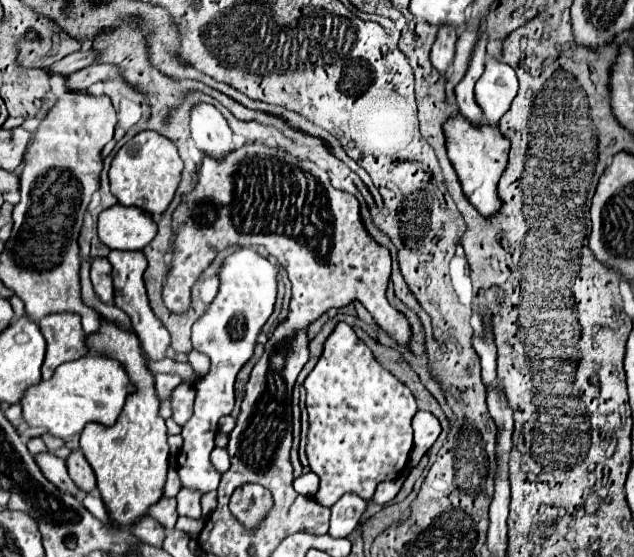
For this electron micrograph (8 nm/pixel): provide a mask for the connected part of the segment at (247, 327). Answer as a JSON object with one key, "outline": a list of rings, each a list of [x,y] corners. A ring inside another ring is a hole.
{"outline":[[[244,247],[236,253],[232,253],[220,271],[220,291],[216,295],[216,299],[210,303],[208,311],[194,323],[192,327],[192,345],[196,351],[204,353],[210,357],[210,369],[204,377],[200,377],[194,383],[196,389],[196,401],[194,401],[194,415],[192,419],[182,427],[181,436],[186,439],[186,445],[204,445],[204,447],[186,447],[182,445],[182,449],[178,454],[178,477],[182,487],[186,489],[194,489],[200,493],[208,493],[214,491],[220,483],[220,475],[218,471],[210,465],[210,454],[215,447],[216,425],[218,419],[222,415],[228,415],[234,407],[234,381],[238,371],[242,369],[242,365],[254,355],[254,345],[256,339],[262,331],[262,325],[268,321],[268,317],[274,311],[274,303],[276,303],[276,293],[278,293],[278,269],[274,263],[270,263],[266,257],[262,257],[260,253],[256,253],[252,247]]]}

